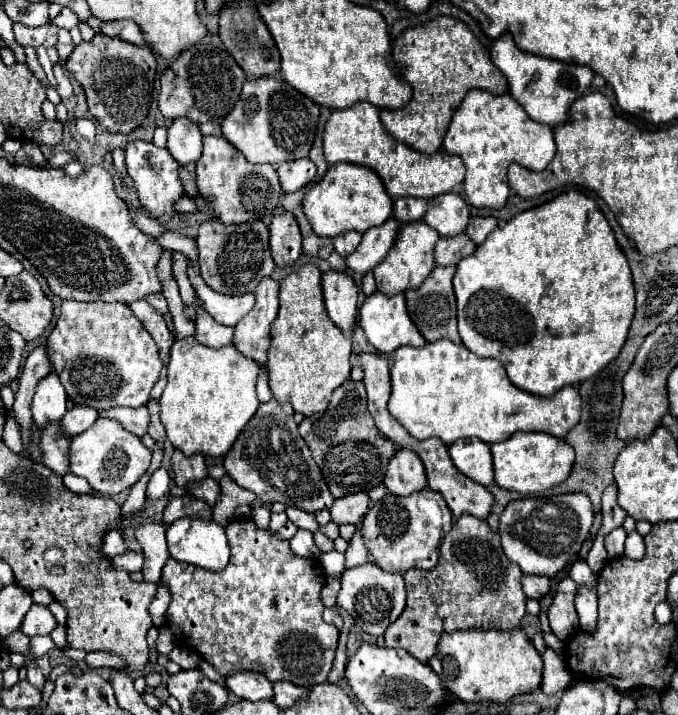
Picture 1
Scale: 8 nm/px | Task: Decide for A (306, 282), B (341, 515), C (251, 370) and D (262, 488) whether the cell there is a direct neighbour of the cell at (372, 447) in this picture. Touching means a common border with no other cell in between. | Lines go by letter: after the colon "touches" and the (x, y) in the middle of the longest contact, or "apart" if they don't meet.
A: touches (330, 399)
B: touches (351, 493)
C: apart
D: touches (315, 462)

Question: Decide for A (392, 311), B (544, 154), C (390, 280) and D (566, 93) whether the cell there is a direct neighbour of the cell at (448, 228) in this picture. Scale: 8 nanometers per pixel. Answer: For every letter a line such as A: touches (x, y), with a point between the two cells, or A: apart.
A: apart
B: touches (466, 199)
C: touches (431, 227)
D: apart

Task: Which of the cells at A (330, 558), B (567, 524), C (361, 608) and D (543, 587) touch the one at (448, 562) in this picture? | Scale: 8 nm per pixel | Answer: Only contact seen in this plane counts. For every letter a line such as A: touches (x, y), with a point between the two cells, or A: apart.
A: apart
B: touches (506, 555)
C: touches (404, 606)
D: touches (522, 587)

